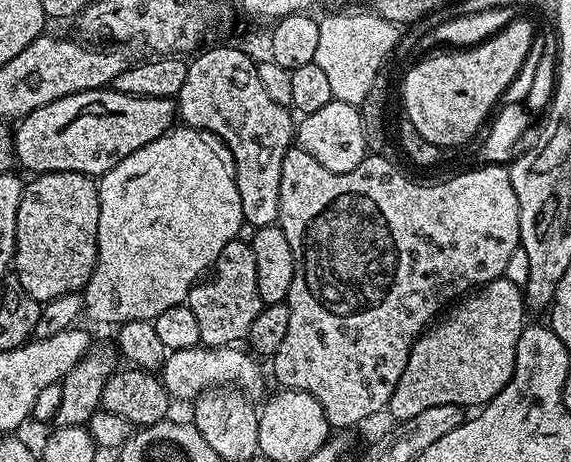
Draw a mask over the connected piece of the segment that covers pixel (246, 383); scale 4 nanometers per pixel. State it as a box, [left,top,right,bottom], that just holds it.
[160,347,262,403]

